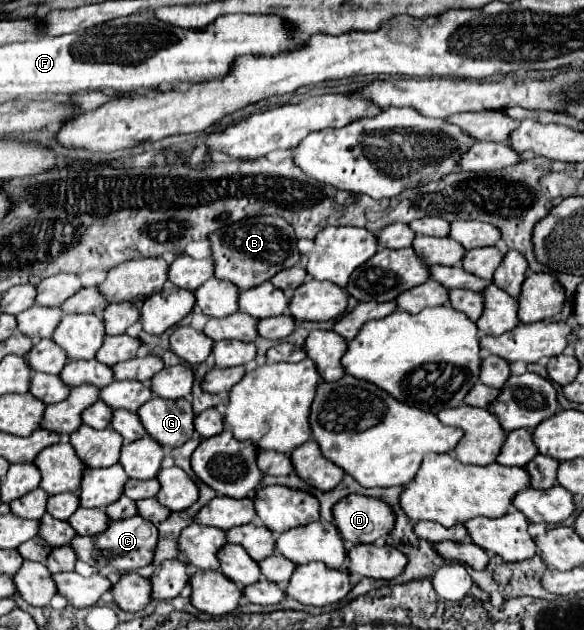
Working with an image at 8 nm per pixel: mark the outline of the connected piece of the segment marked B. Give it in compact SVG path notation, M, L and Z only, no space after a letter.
M249 217L211 233L211 249L215 261L215 277L235 283L239 289L251 289L269 281L275 273L299 263L297 237L283 217Z

